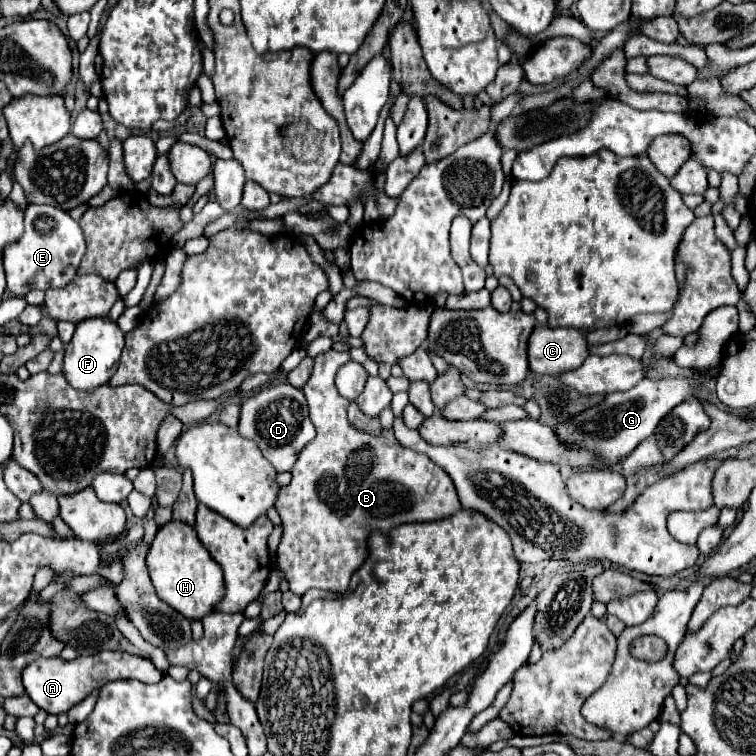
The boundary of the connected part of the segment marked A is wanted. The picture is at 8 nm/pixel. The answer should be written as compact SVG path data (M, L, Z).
M102 652L94 656L80 656L70 662L64 662L60 658L38 658L38 662L28 664L24 670L24 688L26 694L34 704L38 704L48 714L62 714L68 712L72 706L82 702L92 690L100 690L104 684L112 680L140 680L144 684L154 684L162 680L162 672L156 670L156 666L142 656L122 654L122 652Z

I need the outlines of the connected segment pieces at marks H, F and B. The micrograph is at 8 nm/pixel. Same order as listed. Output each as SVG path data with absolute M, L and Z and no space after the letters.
M176 520L160 526L150 544L146 564L158 596L188 620L202 620L214 612L214 606L224 598L222 568L206 554L192 526Z
M86 318L78 322L76 332L66 346L64 356L66 380L78 390L94 390L106 384L118 368L122 350L124 350L124 332L110 318Z
M334 350L314 358L314 372L302 390L308 400L316 438L304 446L298 462L292 468L290 484L282 486L276 496L276 510L284 524L282 542L276 550L278 568L282 570L288 588L298 596L310 588L322 588L334 594L346 592L352 574L362 566L368 554L366 540L372 530L378 528L388 532L390 528L406 522L440 520L460 508L460 500L450 476L440 466L434 466L434 462L430 462L430 458L424 454L402 448L394 438L392 428L384 428L380 434L370 434L354 428L348 422L347 407L350 402L342 398L334 386L334 376L346 362L350 362L350 354Z

